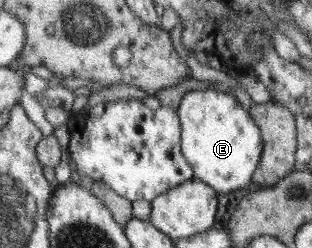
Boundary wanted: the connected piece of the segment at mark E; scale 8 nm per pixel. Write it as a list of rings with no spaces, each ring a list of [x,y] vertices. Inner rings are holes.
[[[208,89],[204,92],[188,92],[180,102],[178,113],[182,122],[182,153],[193,167],[195,178],[204,180],[209,186],[215,187],[217,192],[225,194],[249,186],[262,161],[265,144],[261,128],[250,111],[245,110],[231,93]]]

